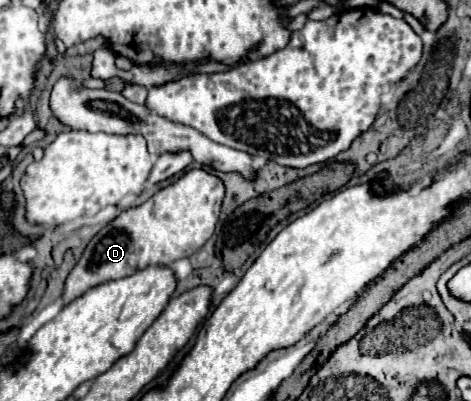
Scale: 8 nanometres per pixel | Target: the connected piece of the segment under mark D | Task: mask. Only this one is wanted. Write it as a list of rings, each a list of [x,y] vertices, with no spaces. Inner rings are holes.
[[[192,168],[174,184],[164,186],[152,198],[136,208],[124,210],[106,224],[86,246],[82,258],[70,272],[64,288],[64,302],[72,302],[92,286],[124,278],[150,264],[172,264],[178,258],[194,254],[214,234],[224,200],[224,184],[218,176]]]

